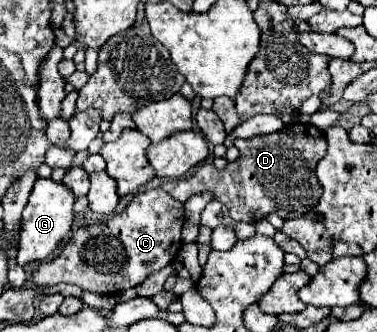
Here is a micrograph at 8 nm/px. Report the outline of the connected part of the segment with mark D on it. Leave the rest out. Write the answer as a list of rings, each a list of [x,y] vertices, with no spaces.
[[[296,123],[276,133],[236,139],[234,145],[240,151],[240,157],[224,169],[204,163],[190,177],[172,183],[168,181],[162,187],[182,203],[194,193],[210,191],[214,193],[214,199],[230,209],[232,219],[246,223],[256,223],[268,213],[278,213],[282,219],[298,219],[318,205],[322,185],[316,177],[316,163],[326,155],[326,137],[318,127]]]

